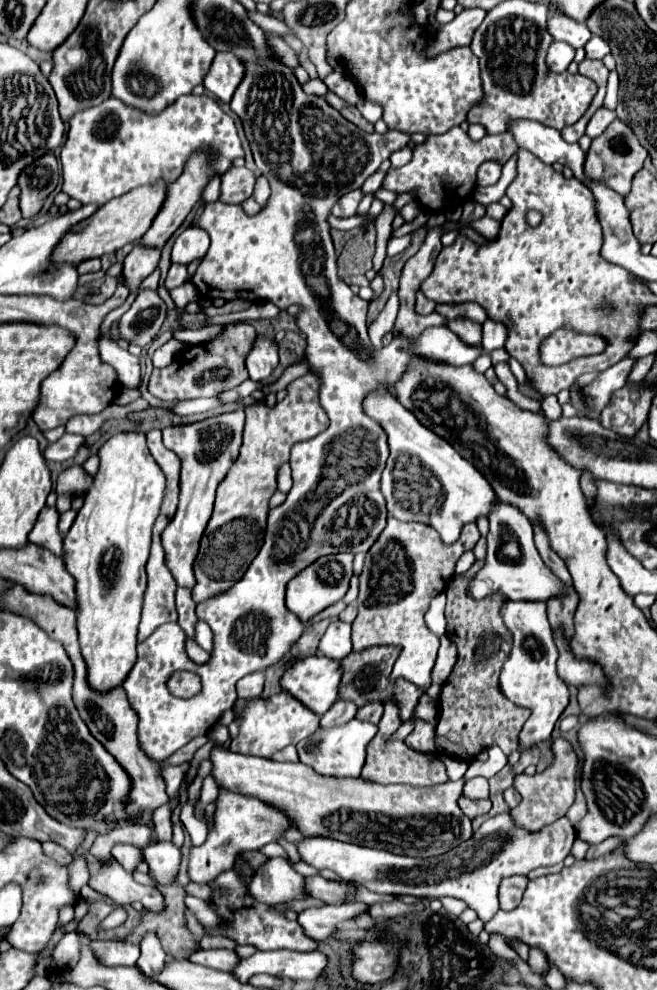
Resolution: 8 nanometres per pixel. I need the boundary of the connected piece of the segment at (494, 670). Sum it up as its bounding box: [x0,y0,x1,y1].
[436,561,530,761]

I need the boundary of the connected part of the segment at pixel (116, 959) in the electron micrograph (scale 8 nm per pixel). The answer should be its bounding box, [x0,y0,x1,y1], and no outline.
[92,941,140,965]

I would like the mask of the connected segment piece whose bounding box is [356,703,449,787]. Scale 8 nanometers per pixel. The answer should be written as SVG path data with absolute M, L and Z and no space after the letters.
M380 703L364 705L362 709L358 709L356 719L358 721L368 721L368 723L374 723L374 725L380 721L378 723L378 733L374 735L374 739L366 747L366 765L362 769L362 777L366 781L374 781L374 783L382 783L382 785L406 783L406 785L414 785L414 787L430 787L430 785L442 784L449 780L444 765L438 761L436 755L424 755L424 753L410 751L402 741L396 741L396 743L386 741L400 727L398 707L394 703L384 705L384 715L382 715L382 705Z

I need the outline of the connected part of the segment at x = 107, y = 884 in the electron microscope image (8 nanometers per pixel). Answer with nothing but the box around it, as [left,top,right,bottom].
[86,853,164,911]

